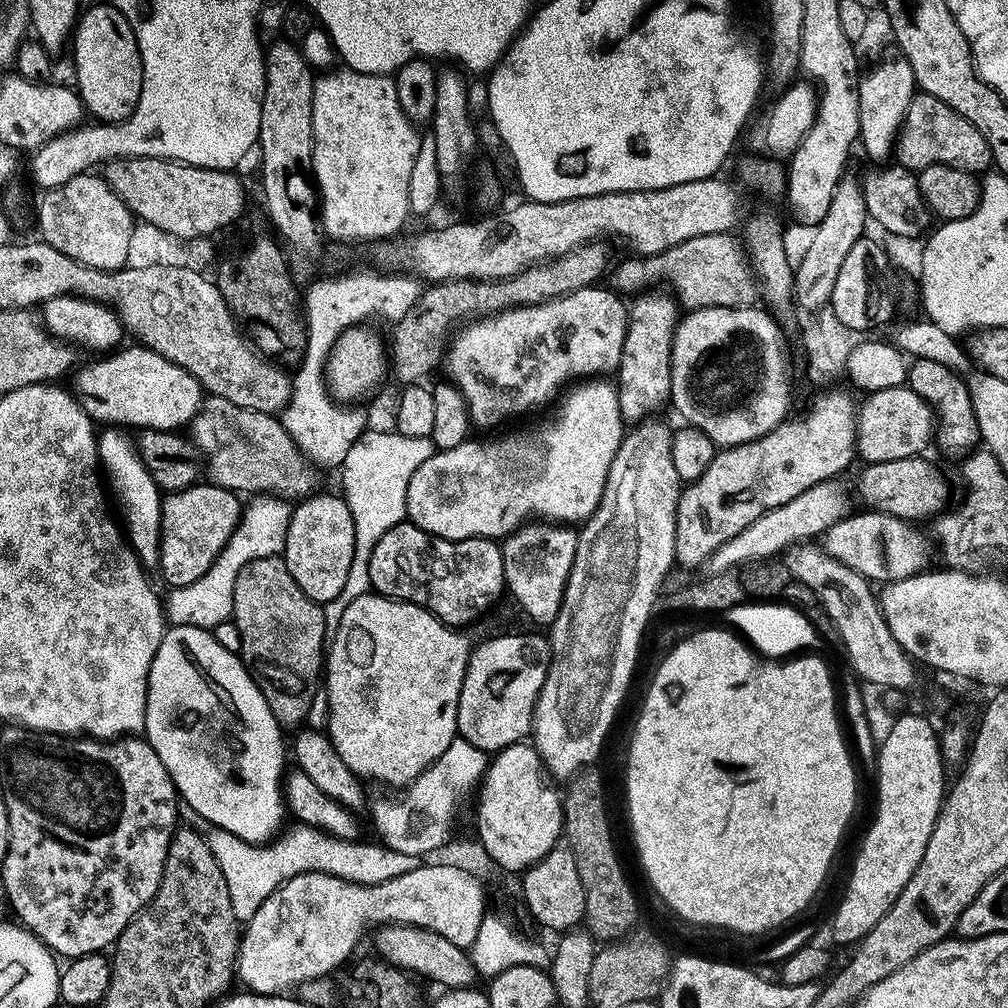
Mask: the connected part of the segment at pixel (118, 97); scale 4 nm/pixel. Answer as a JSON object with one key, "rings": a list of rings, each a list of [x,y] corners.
{"rings":[[[110,2],[96,4],[93,8],[85,7],[81,11],[70,40],[70,52],[76,55],[76,81],[74,87],[80,93],[87,115],[100,122],[119,122],[127,120],[138,106],[142,94],[142,58],[134,30],[130,22]]]}

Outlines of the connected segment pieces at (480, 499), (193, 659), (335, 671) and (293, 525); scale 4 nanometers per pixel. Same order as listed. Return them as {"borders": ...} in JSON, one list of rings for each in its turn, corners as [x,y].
{"borders":[[[[592,378],[576,386],[581,386],[581,388],[574,389],[565,398],[564,405],[561,406],[560,413],[556,416],[556,421],[548,420],[541,428],[532,428],[529,432],[512,432],[509,436],[498,437],[497,440],[475,440],[475,438],[469,438],[462,442],[462,446],[454,446],[454,450],[437,451],[435,455],[423,462],[410,480],[409,489],[406,492],[405,510],[407,519],[411,523],[417,524],[422,530],[429,532],[431,536],[441,536],[450,541],[461,541],[462,538],[472,536],[500,540],[512,535],[529,518],[543,518],[545,521],[559,522],[564,526],[576,526],[588,520],[600,504],[612,459],[615,458],[616,451],[620,449],[620,441],[626,435],[626,424],[621,419],[619,412],[617,389],[611,383],[608,385],[606,381],[607,379],[604,378]]],[[[177,624],[165,631],[162,642],[154,654],[154,662],[148,671],[148,693],[146,694],[146,718],[144,719],[143,735],[149,746],[158,754],[158,758],[162,758],[162,766],[166,766],[179,799],[183,803],[189,804],[205,825],[229,831],[250,844],[261,845],[269,843],[281,831],[280,823],[283,822],[284,816],[286,817],[286,805],[282,791],[282,777],[285,775],[286,767],[284,768],[284,740],[280,737],[280,733],[282,733],[280,721],[270,710],[264,697],[263,688],[252,680],[251,674],[248,673],[237,653],[224,649],[215,640],[213,633],[206,628]]],[[[367,594],[357,598],[342,614],[341,622],[335,633],[330,636],[330,643],[326,648],[326,695],[328,697],[328,721],[326,735],[332,740],[338,757],[346,762],[346,766],[359,777],[361,781],[377,780],[380,784],[389,784],[395,790],[403,789],[418,778],[437,758],[450,746],[452,740],[457,739],[456,719],[458,718],[458,698],[462,694],[462,682],[466,674],[468,658],[472,655],[473,641],[464,637],[463,631],[443,624],[433,612],[419,608],[416,604],[408,604],[404,600],[392,600],[389,596]]],[[[318,495],[301,499],[292,508],[282,558],[294,582],[302,586],[308,597],[323,606],[338,598],[346,585],[351,559],[354,558],[355,532],[354,520],[343,495]]]]}

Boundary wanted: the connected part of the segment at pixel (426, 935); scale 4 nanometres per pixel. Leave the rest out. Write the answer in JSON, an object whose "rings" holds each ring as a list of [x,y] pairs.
{"rings":[[[386,924],[374,933],[374,946],[391,967],[411,972],[438,982],[445,989],[471,987],[478,978],[469,953],[448,938],[424,928],[414,928],[410,924]]]}

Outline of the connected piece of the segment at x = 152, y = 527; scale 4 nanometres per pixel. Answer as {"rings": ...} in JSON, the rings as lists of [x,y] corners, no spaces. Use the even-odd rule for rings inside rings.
{"rings":[[[116,426],[105,427],[103,431],[98,436],[98,451],[100,453],[102,472],[106,477],[106,484],[110,489],[111,495],[113,497],[116,495],[120,499],[121,506],[124,507],[122,524],[126,529],[128,543],[135,550],[136,557],[140,559],[140,563],[144,565],[145,569],[159,569],[160,523],[162,522],[162,510],[160,509],[161,490],[154,482],[154,478],[146,470],[142,458],[136,452],[133,437],[127,431],[121,430]]]}

